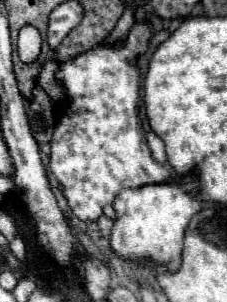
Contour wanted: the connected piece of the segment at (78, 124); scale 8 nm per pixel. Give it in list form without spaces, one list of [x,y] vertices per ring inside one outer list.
[[[135,23],[129,31],[125,45],[121,47],[103,47],[97,45],[87,53],[61,63],[57,79],[65,85],[67,101],[61,107],[61,117],[57,121],[53,139],[51,139],[51,171],[57,181],[63,185],[63,197],[67,199],[71,211],[77,219],[91,223],[97,221],[101,209],[109,205],[119,191],[137,189],[139,185],[155,185],[163,181],[173,181],[171,167],[159,165],[151,159],[145,135],[139,125],[139,71],[135,67],[135,57],[145,53],[147,41],[151,37],[149,23]]]

